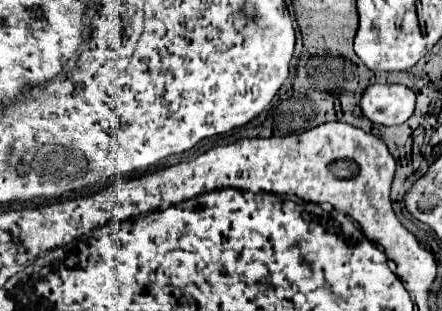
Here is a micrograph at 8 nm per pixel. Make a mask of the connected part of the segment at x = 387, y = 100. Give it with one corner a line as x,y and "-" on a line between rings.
372,84
362,94
362,112
374,124
404,124
416,106
416,94
402,84

